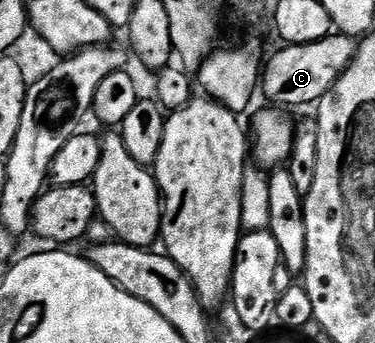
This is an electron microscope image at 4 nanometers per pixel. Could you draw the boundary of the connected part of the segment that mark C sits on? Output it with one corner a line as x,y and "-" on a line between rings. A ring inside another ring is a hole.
332,33
321,41
313,41
305,45
280,46
280,51
268,63
266,60
262,68
262,94
267,94
275,102
272,104
282,105
287,109
303,107
306,103
318,104
353,61
356,46
356,40
352,36
342,33

